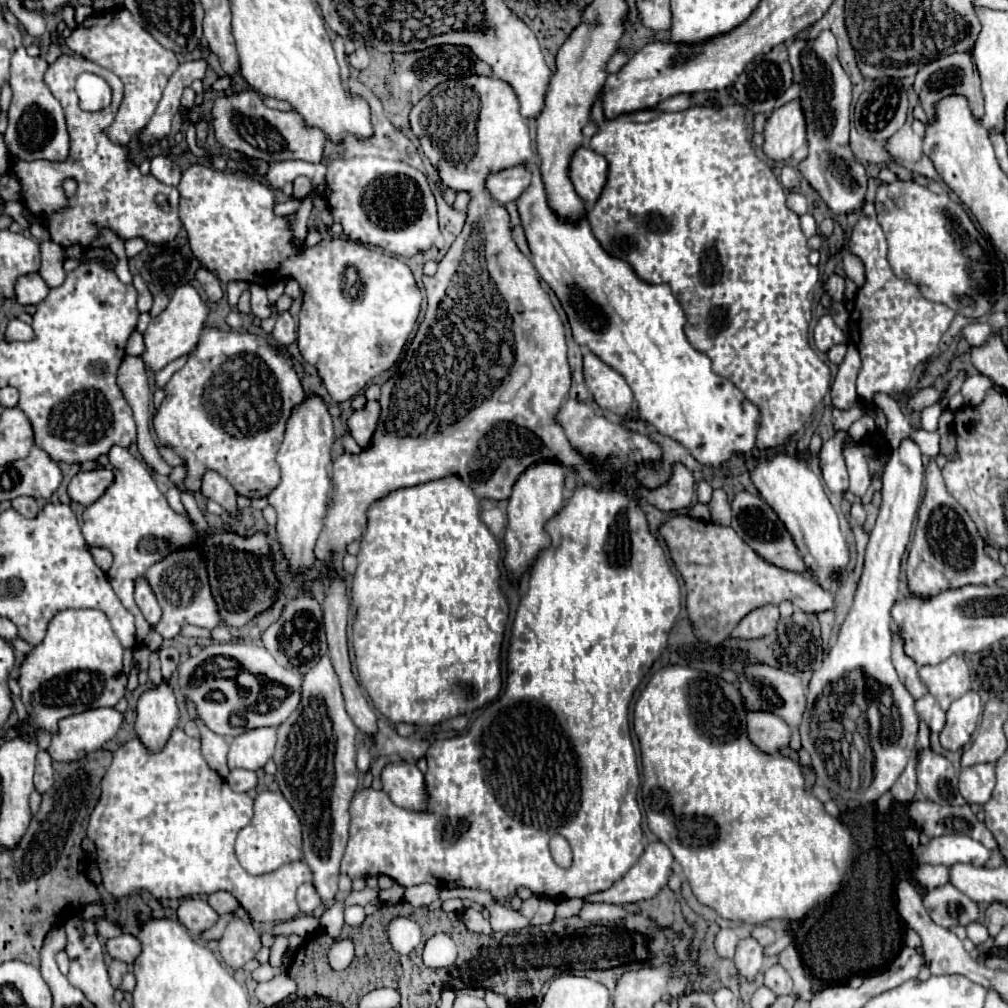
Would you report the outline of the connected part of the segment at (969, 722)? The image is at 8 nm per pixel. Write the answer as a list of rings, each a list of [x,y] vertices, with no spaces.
[[[969,691],[957,701],[953,701],[947,711],[947,723],[939,735],[941,745],[949,751],[963,749],[969,743],[971,733],[977,727],[977,717],[981,709],[983,705],[975,691]]]

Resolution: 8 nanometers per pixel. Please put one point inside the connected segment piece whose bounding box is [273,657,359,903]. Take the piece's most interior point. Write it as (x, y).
(315, 755)

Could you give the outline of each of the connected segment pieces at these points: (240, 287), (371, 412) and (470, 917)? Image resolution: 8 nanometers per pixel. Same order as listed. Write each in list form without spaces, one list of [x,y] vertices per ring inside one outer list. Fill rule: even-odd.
[[[233,281],[233,283],[229,283],[227,285],[227,301],[229,301],[229,305],[231,307],[235,307],[237,305],[237,299],[239,299],[239,295],[245,291],[245,289],[249,289],[249,285],[243,281]]]
[[[367,401],[367,405],[363,409],[353,411],[353,415],[347,419],[347,427],[349,427],[353,439],[359,443],[359,447],[369,445],[369,437],[373,435],[377,419],[379,419],[377,401]]]
[[[465,909],[459,913],[459,919],[465,923],[465,927],[473,933],[485,933],[485,935],[491,935],[493,929],[489,925],[489,921],[481,915],[479,909]]]

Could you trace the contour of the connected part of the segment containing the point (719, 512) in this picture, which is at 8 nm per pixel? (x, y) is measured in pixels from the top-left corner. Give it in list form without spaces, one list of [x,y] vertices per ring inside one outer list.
[[[721,487],[715,489],[709,507],[711,507],[711,519],[715,523],[721,523],[721,525],[729,525],[731,523],[731,507],[727,503],[725,489],[721,489]]]

